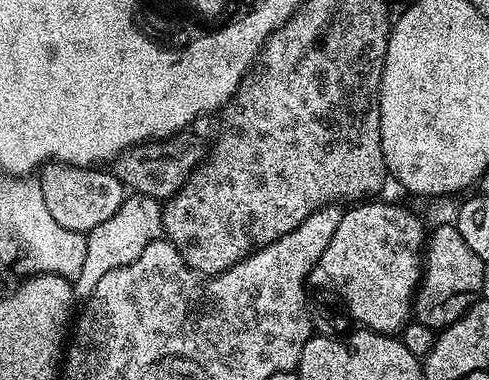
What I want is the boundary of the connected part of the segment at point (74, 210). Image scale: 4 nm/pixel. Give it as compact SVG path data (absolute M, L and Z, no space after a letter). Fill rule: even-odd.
M62 163L48 164L39 175L42 197L53 221L73 232L86 234L109 220L121 207L127 188L110 170L73 167Z

